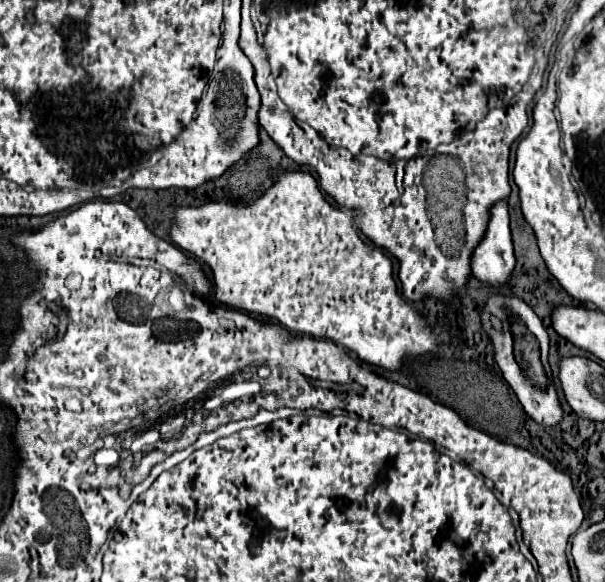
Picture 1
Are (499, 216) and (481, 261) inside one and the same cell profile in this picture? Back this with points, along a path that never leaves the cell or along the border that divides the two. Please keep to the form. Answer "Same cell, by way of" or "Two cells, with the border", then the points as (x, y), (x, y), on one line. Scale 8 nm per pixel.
Same cell, by way of (491, 239)

